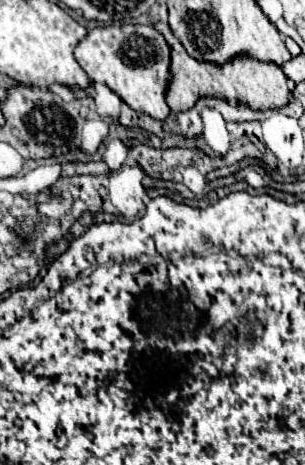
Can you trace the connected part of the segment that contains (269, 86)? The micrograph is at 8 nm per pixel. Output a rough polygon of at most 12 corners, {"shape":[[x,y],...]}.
{"shape":[[169,23],[165,101],[171,111],[201,95],[281,107],[287,79],[275,63],[237,55],[223,65],[193,59]]}

